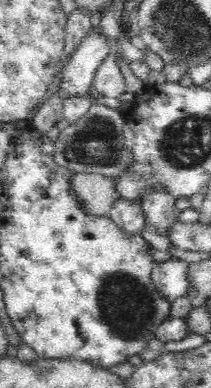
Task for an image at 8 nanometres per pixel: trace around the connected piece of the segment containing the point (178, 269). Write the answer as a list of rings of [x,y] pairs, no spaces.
[[[172,257],[172,261],[168,263],[153,266],[151,285],[170,304],[188,293],[188,264],[184,260]]]

